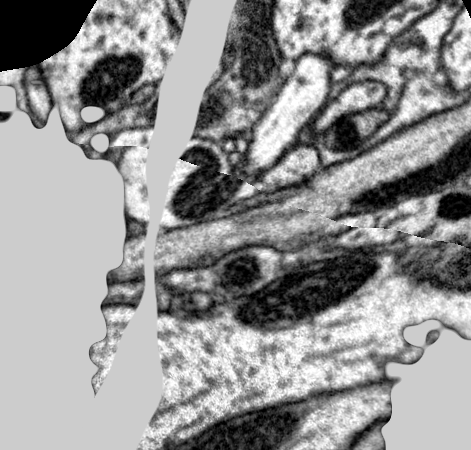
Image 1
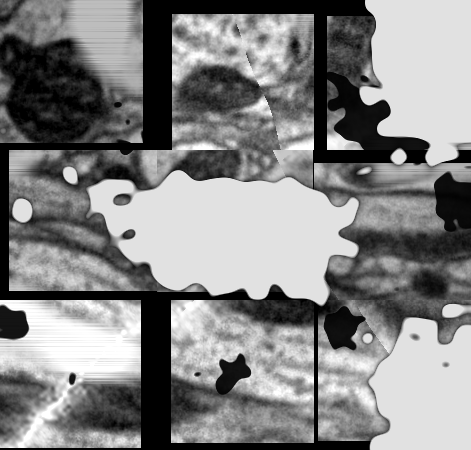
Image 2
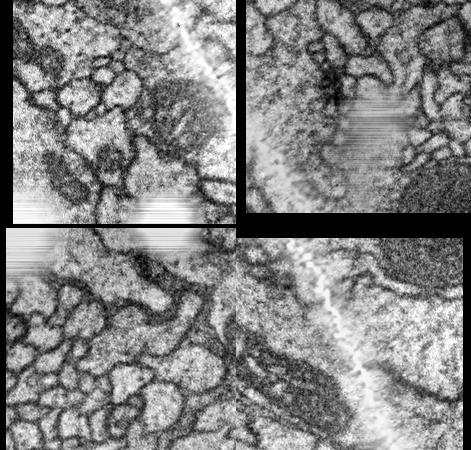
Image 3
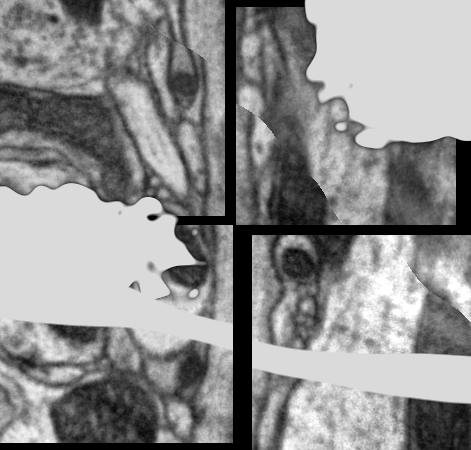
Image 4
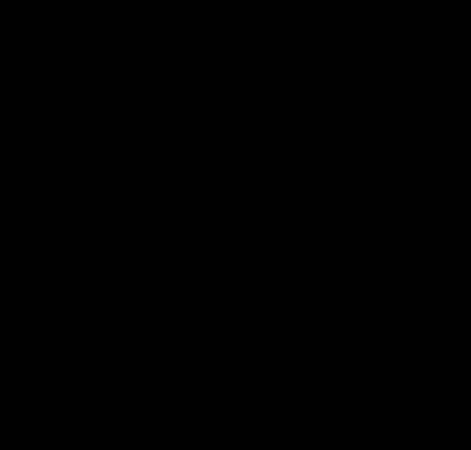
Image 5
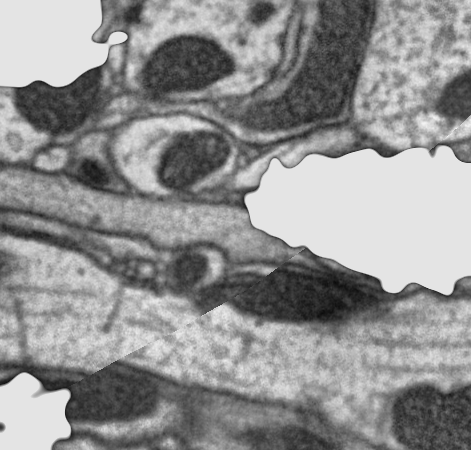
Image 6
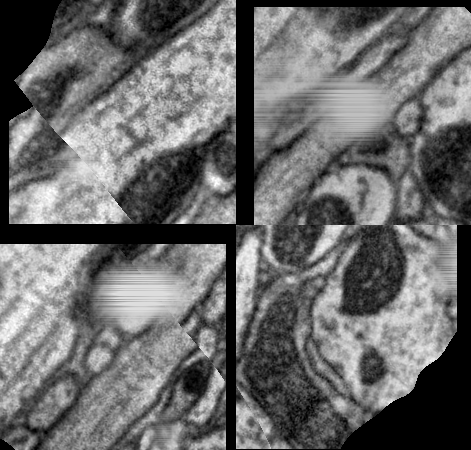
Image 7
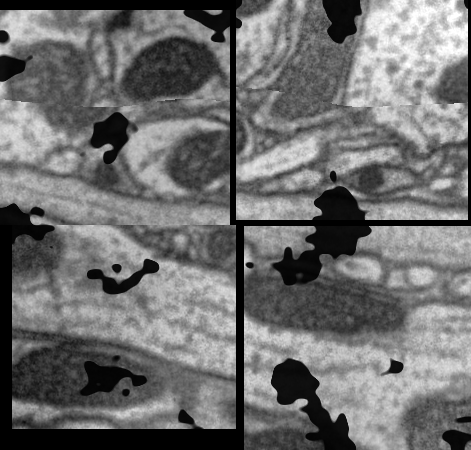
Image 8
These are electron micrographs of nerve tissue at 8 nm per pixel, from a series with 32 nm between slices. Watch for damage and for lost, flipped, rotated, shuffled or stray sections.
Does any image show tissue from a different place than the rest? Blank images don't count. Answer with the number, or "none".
3

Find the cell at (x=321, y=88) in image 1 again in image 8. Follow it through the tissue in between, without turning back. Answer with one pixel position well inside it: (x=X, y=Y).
(x=288, y=155)

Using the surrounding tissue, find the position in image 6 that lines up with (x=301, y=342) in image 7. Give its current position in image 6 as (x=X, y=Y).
(x=280, y=84)

